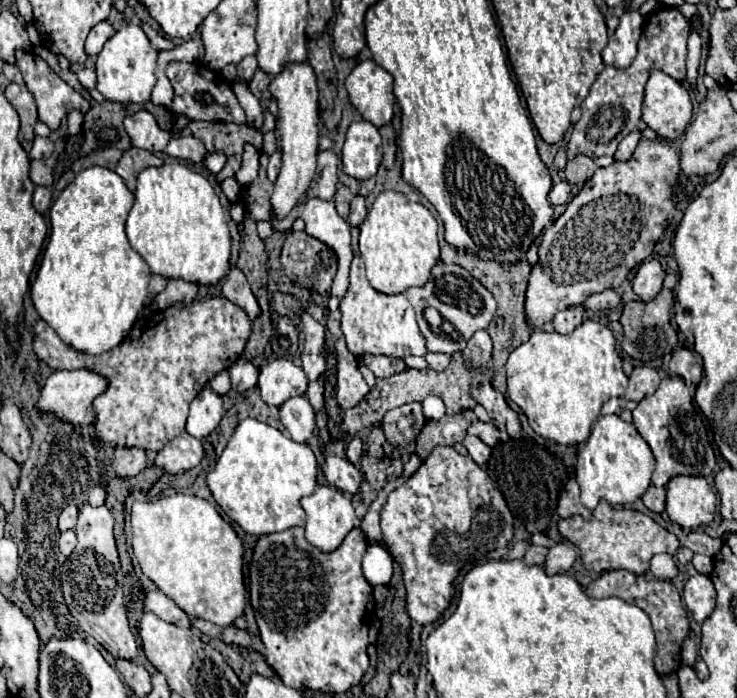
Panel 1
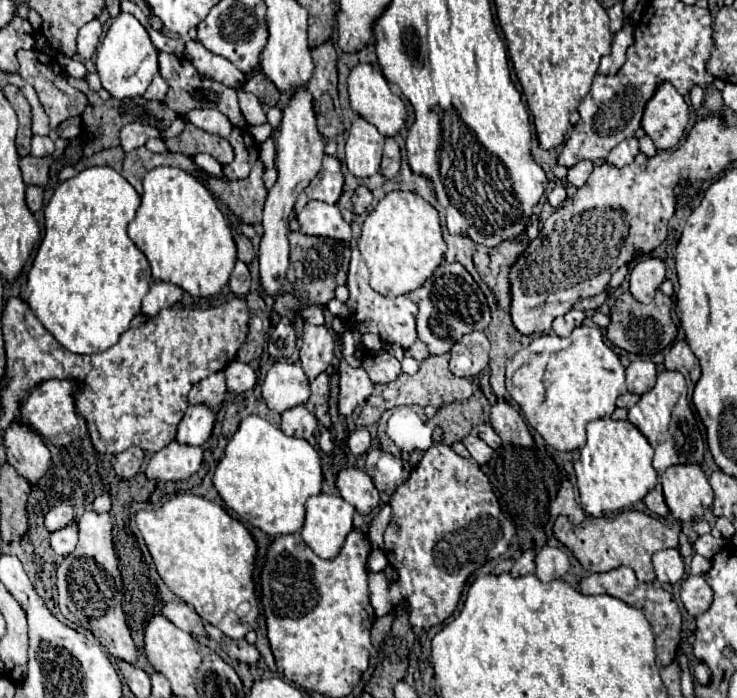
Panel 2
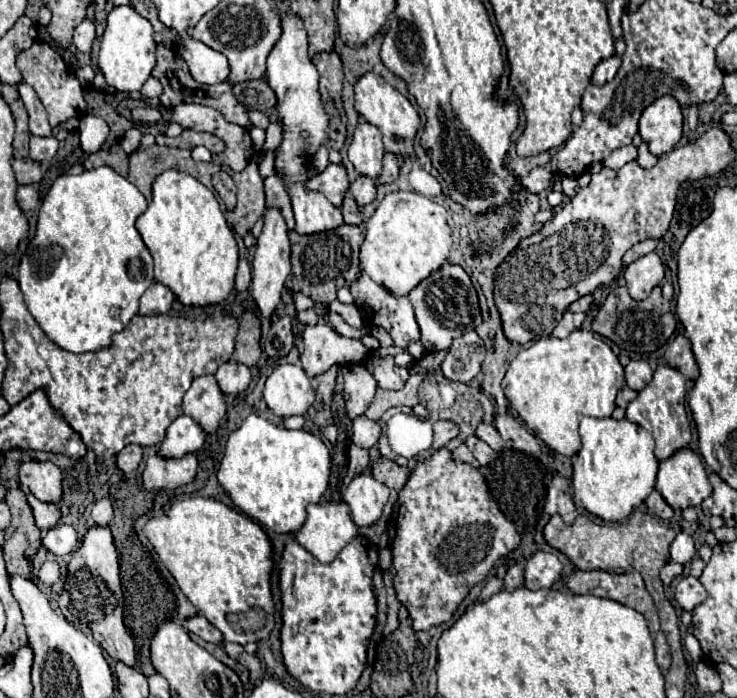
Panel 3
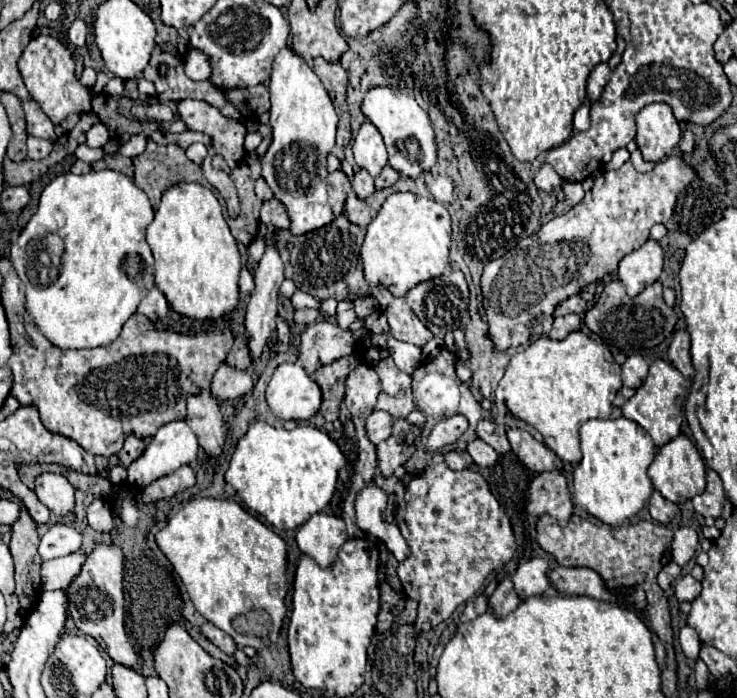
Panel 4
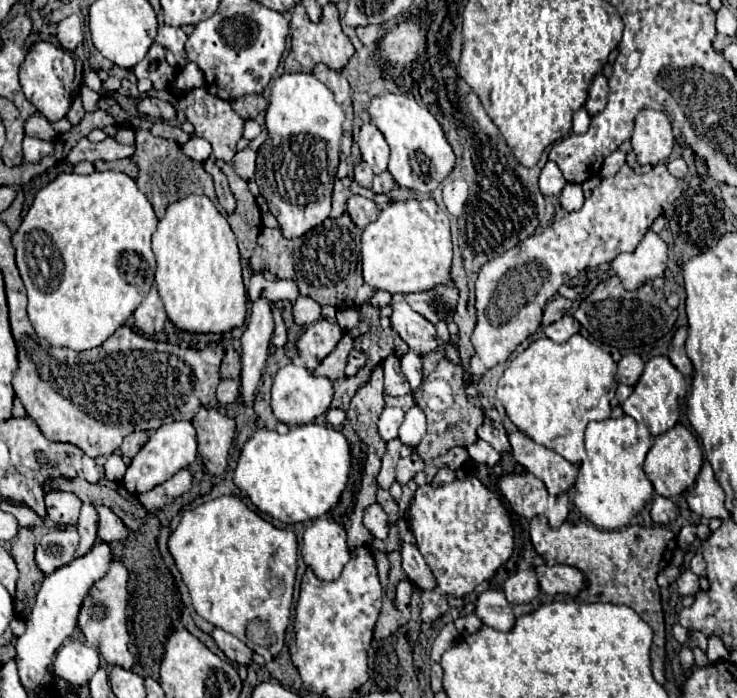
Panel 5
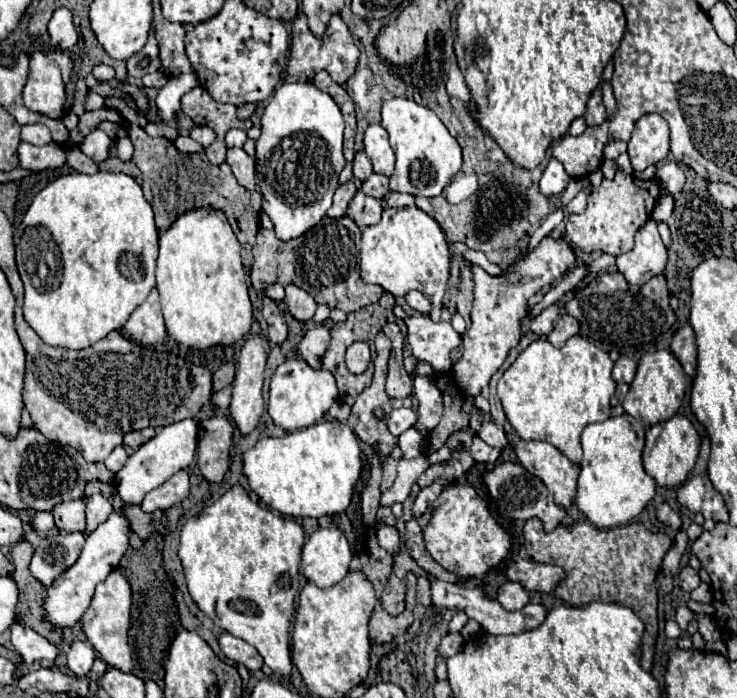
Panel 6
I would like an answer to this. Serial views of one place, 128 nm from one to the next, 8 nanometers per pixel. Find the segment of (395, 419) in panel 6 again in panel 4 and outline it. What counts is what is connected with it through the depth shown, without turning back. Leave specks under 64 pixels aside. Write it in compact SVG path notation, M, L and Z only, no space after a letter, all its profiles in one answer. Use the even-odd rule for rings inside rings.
M374 410L372 416L368 418L368 438L374 442L374 444L380 444L384 440L390 438L392 434L392 426L394 426L394 416L390 412L384 412L384 410Z

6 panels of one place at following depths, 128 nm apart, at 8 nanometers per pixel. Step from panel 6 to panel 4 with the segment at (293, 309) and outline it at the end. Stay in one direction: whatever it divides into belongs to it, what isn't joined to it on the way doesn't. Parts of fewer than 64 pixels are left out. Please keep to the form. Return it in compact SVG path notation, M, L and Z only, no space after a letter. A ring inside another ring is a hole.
M302 308L302 310L296 310L294 312L294 322L298 326L308 326L312 322L316 322L320 316L320 312L316 308Z

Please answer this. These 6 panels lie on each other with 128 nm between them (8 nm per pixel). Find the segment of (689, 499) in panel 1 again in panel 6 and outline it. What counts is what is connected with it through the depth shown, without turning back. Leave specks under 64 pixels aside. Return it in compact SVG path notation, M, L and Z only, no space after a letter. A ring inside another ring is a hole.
M674 414L668 420L662 420L646 430L646 446L642 452L644 470L656 480L658 486L664 488L678 488L694 468L700 450L700 436L692 422L686 416Z

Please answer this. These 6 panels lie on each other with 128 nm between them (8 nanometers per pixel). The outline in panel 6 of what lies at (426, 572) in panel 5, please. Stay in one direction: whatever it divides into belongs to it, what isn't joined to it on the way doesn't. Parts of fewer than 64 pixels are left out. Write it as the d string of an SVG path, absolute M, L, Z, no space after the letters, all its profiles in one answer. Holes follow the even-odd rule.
M432 578L432 602L434 602L434 606L464 610L488 634L494 634L494 636L498 636L498 634L520 634L520 632L528 632L532 628L538 628L546 620L546 614L548 614L546 606L542 606L542 604L526 604L522 610L506 612L496 600L486 598L480 588L464 588L462 584L450 584L450 582L442 582L438 578Z

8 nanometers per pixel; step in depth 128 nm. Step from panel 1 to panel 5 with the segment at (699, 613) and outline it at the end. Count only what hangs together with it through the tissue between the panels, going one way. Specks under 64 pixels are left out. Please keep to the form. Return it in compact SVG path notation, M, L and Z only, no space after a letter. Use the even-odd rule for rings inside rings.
M684 570L682 574L680 574L680 578L678 578L678 592L682 594L682 596L688 596L688 594L696 594L700 590L700 586L698 586L698 576L694 574L694 572L690 572L690 570Z

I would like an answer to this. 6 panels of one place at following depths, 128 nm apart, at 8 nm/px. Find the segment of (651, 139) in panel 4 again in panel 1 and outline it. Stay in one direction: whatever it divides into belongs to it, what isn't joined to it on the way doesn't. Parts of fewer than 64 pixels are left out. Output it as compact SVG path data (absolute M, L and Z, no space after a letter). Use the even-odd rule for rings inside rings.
M654 70L644 94L642 120L660 138L676 140L684 134L692 118L692 102L682 84L668 74Z

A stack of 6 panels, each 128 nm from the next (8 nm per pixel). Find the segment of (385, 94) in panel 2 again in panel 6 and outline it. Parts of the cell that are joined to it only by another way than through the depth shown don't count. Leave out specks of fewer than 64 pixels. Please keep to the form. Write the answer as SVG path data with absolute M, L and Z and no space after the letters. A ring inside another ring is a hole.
M392 98L382 106L382 126L390 134L390 146L396 152L396 172L390 178L392 192L434 198L462 166L462 152L456 138L442 120L426 106L408 98Z

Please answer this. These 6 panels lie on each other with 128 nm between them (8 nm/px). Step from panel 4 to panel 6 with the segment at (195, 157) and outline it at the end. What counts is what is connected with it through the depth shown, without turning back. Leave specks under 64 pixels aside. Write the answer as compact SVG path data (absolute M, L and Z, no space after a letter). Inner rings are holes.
M179 135L174 141L174 145L180 152L184 152L184 154L190 154L190 152L200 152L200 150L202 150L202 146L200 146L198 142L194 141L189 135Z

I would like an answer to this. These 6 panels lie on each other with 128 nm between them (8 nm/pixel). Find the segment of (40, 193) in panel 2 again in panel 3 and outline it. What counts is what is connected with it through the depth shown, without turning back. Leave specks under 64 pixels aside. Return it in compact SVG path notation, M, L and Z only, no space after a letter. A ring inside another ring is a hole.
M30 184L30 186L18 186L16 202L18 202L18 206L20 206L24 212L32 210L32 208L38 204L38 190L36 190L36 186L34 186L34 184Z

